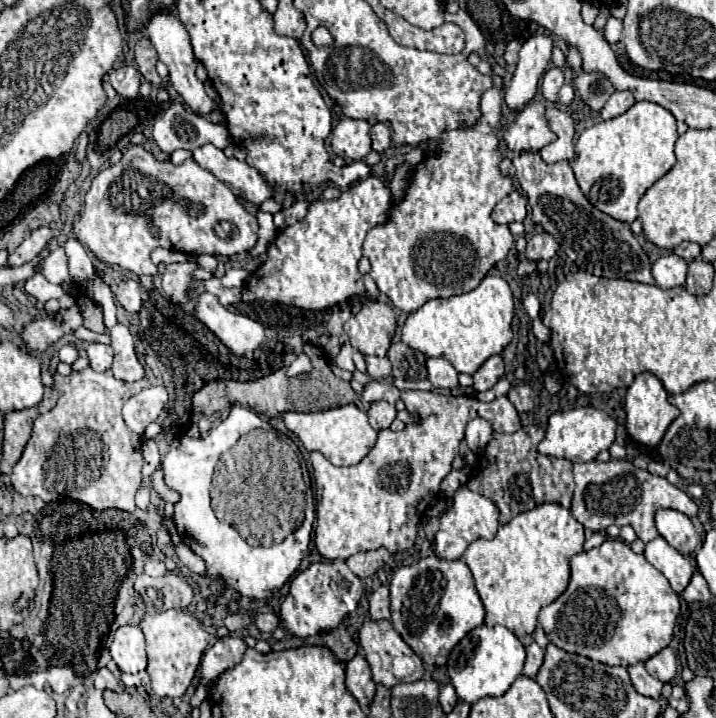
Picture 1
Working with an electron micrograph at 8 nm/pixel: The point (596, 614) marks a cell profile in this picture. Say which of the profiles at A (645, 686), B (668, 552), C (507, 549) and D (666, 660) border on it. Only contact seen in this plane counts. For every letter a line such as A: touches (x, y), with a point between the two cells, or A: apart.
A: touches (635, 663)
B: touches (661, 573)
C: touches (565, 588)
D: touches (657, 653)

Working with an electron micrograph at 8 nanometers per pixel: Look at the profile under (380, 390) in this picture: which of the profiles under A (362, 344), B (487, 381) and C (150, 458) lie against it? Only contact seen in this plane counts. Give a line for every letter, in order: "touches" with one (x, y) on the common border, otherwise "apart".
A: apart
B: apart
C: apart

